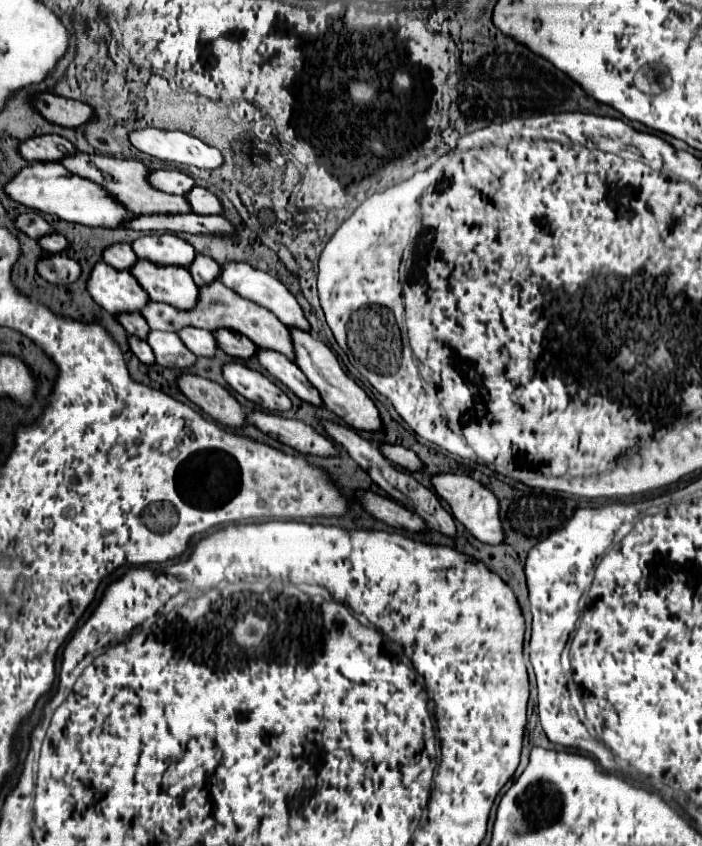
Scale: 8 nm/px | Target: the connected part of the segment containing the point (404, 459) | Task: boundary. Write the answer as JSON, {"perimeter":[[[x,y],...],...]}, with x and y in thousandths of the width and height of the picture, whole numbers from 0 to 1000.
{"perimeter":[[[541,524],[538,531],[541,531],[544,538],[547,538],[556,547],[561,547],[561,550],[570,550],[570,552],[584,554],[584,557],[601,554],[598,543],[595,543],[593,535],[584,533],[584,531],[575,531],[575,528],[570,528],[570,526],[556,526],[556,524]]]}

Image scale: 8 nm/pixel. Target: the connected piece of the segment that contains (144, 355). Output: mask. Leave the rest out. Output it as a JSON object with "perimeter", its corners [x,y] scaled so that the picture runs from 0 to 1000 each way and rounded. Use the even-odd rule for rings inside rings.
{"perimeter":[[[182,396],[182,408],[185,408],[188,417],[191,417],[202,429],[208,429],[208,431],[217,431],[217,429],[219,429],[217,413],[214,413],[214,408],[211,408],[208,403],[202,403],[202,401],[191,398],[191,396]]]}

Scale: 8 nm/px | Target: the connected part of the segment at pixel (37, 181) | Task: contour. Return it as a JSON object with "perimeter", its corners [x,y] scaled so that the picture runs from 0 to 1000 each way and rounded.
{"perimeter":[[[43,193],[31,197],[6,219],[6,228],[17,238],[26,238],[48,249],[80,254],[83,259],[125,266],[125,268],[168,271],[174,261],[182,261],[188,257],[188,252],[179,249],[168,238],[162,238],[148,223],[142,223],[137,216],[128,216],[125,212],[103,207],[85,193]]]}

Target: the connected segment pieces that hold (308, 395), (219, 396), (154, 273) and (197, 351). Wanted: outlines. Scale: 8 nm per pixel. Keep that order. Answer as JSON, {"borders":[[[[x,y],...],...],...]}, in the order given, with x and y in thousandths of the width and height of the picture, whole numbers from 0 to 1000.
{"borders":[[[[368,410],[368,427],[370,431],[390,443],[396,450],[402,450],[413,462],[419,462],[427,472],[433,472],[436,476],[456,481],[459,472],[453,467],[453,462],[447,462],[444,453],[436,448],[436,443],[413,427],[407,424],[407,420],[396,420],[396,415],[379,415]]],[[[262,441],[254,446],[251,455],[274,476],[279,476],[302,495],[328,505],[348,502],[345,479],[333,472],[333,467],[328,467],[328,462],[322,462],[311,453],[274,441]]],[[[197,306],[197,311],[185,316],[185,323],[219,356],[234,356],[254,365],[279,361],[282,339],[262,316],[219,316],[219,311],[208,311],[208,306]]],[[[259,387],[259,391],[251,391],[254,398],[259,401],[259,405],[276,417],[276,420],[291,420],[291,422],[302,422],[311,410],[308,403],[302,398],[299,391],[288,391],[282,387]]]]}

